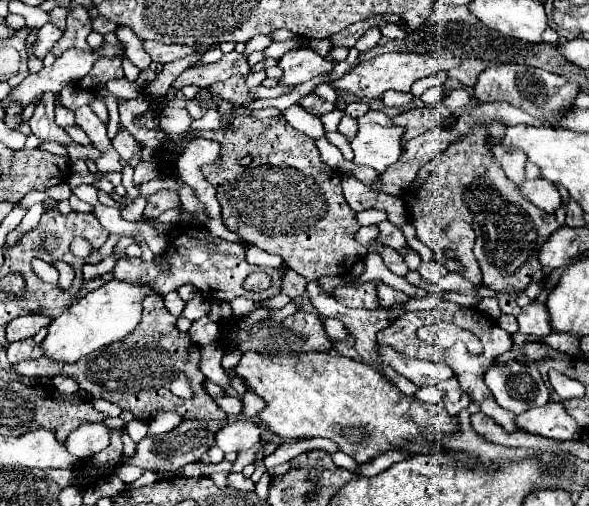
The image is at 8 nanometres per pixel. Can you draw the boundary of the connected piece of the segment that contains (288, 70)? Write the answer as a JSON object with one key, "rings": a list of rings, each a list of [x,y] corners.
{"rings":[[[297,48],[279,58],[279,66],[283,68],[281,84],[303,84],[319,74],[331,72],[333,62],[319,56],[311,48]]]}

